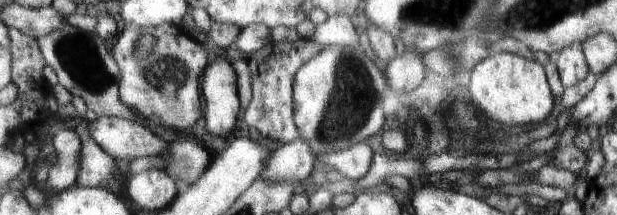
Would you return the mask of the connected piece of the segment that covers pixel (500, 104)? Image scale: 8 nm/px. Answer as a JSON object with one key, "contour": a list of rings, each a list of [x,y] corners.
{"contour":[[[501,47],[473,67],[464,83],[469,88],[471,102],[489,119],[508,126],[525,126],[545,120],[553,108],[553,96],[547,83],[546,71],[535,60],[508,53]]]}

